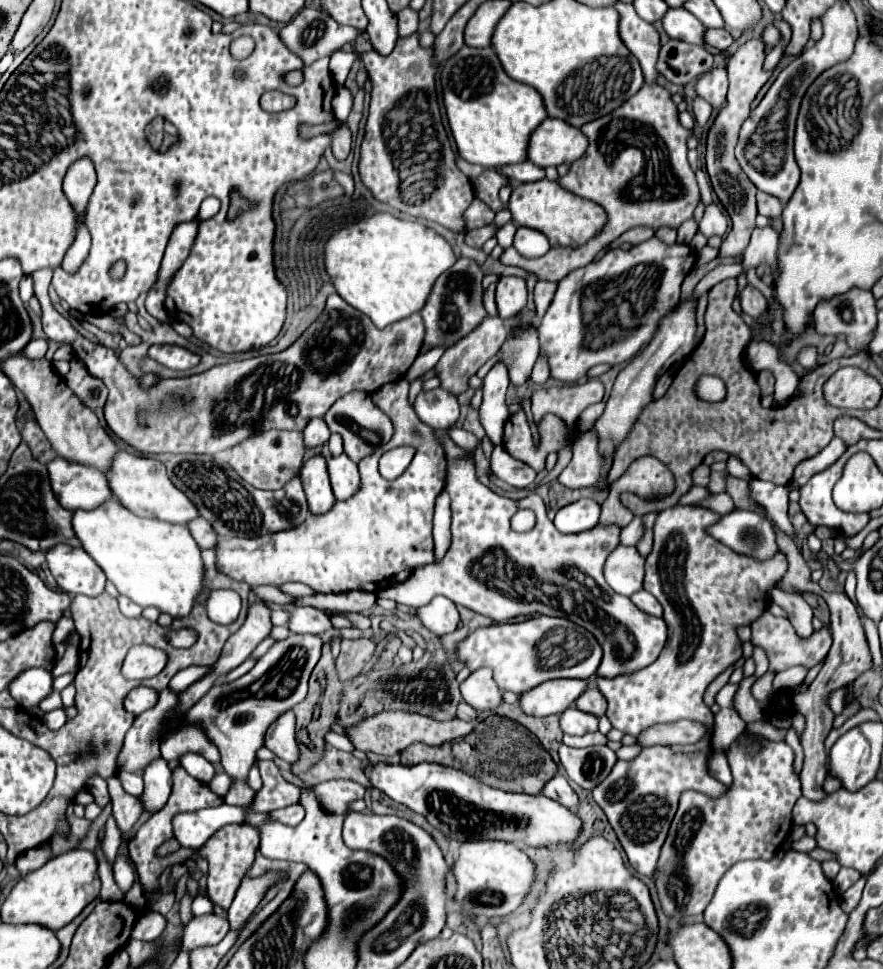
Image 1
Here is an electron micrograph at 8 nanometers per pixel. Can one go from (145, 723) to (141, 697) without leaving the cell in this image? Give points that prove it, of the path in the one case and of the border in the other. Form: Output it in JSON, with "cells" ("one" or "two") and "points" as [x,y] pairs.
{"cells":"two","points":[[134,718],[138,717],[140,714],[142,714],[142,712],[149,710],[150,708],[152,708],[152,706],[155,706],[158,703],[159,690]]}

